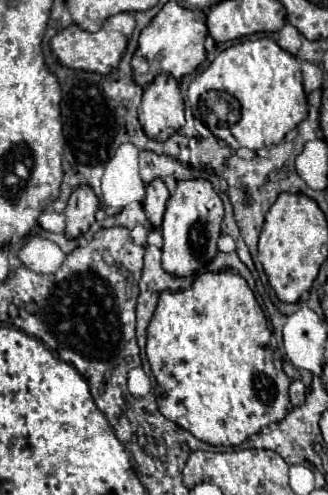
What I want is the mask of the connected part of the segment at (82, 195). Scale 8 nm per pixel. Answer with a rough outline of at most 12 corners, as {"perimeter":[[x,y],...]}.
{"perimeter":[[88,184],[66,206],[66,236],[80,238],[100,206]]}

